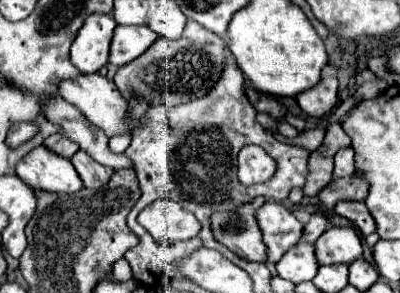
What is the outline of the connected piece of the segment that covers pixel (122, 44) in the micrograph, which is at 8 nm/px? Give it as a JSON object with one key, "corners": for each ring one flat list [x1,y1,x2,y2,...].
{"corners":[[117,26,111,42,108,62,115,66,125,66,139,58,159,36,149,30,149,26]]}

